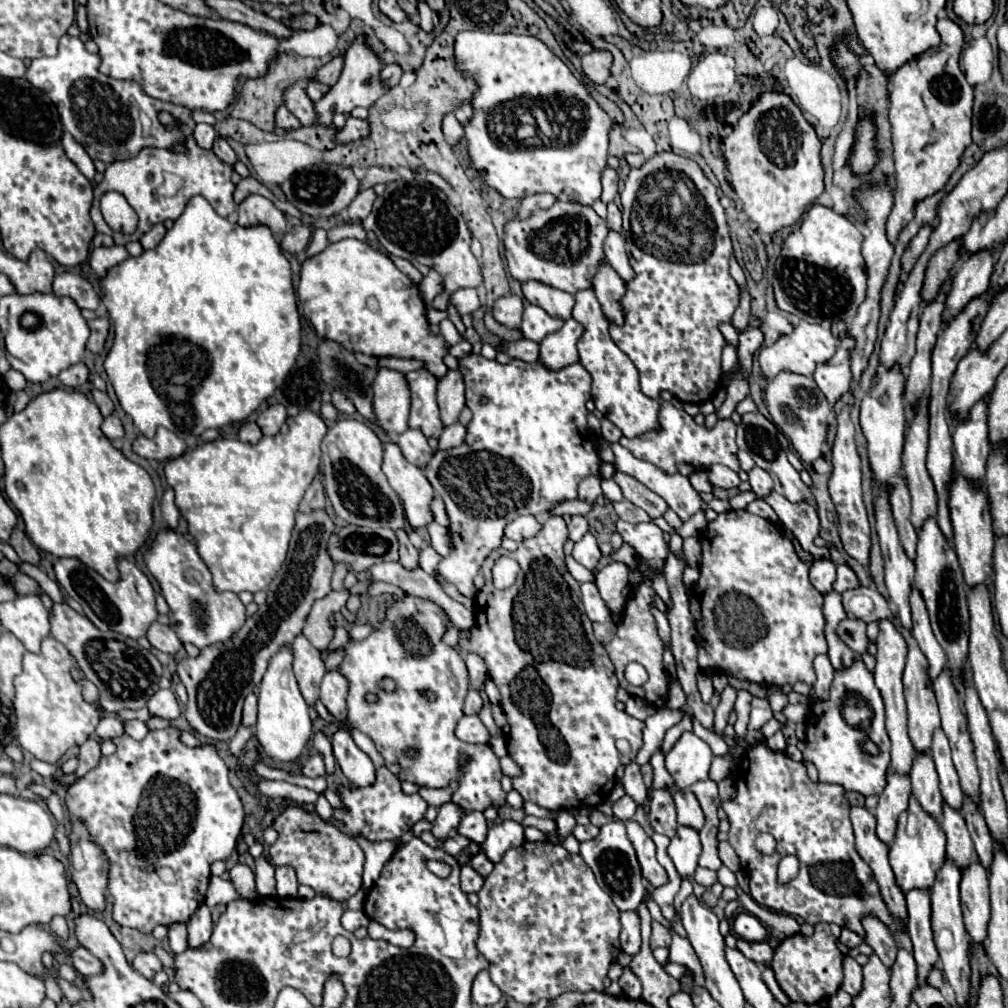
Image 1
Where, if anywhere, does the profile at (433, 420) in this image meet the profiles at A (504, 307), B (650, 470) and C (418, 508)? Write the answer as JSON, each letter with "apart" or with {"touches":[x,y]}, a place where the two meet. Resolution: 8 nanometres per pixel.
{"A":"apart","B":"apart","C":"apart"}

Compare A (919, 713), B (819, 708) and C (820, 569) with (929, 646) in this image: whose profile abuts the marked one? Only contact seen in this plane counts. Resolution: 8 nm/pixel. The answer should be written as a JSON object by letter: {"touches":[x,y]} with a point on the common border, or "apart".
{"A":{"touches":[924,658]},"B":"apart","C":"apart"}

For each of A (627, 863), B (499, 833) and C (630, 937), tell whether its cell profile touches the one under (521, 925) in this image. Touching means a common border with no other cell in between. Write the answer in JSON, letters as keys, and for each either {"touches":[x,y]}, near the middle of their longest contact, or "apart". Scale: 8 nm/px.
{"A":{"touches":[599,884]},"B":{"touches":[508,850]},"C":{"touches":[619,931]}}

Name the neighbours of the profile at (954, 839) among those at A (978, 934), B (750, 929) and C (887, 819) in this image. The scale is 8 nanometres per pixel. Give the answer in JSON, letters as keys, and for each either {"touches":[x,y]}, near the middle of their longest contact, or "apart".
{"A":{"touches":[969,865]},"B":"apart","C":"apart"}

